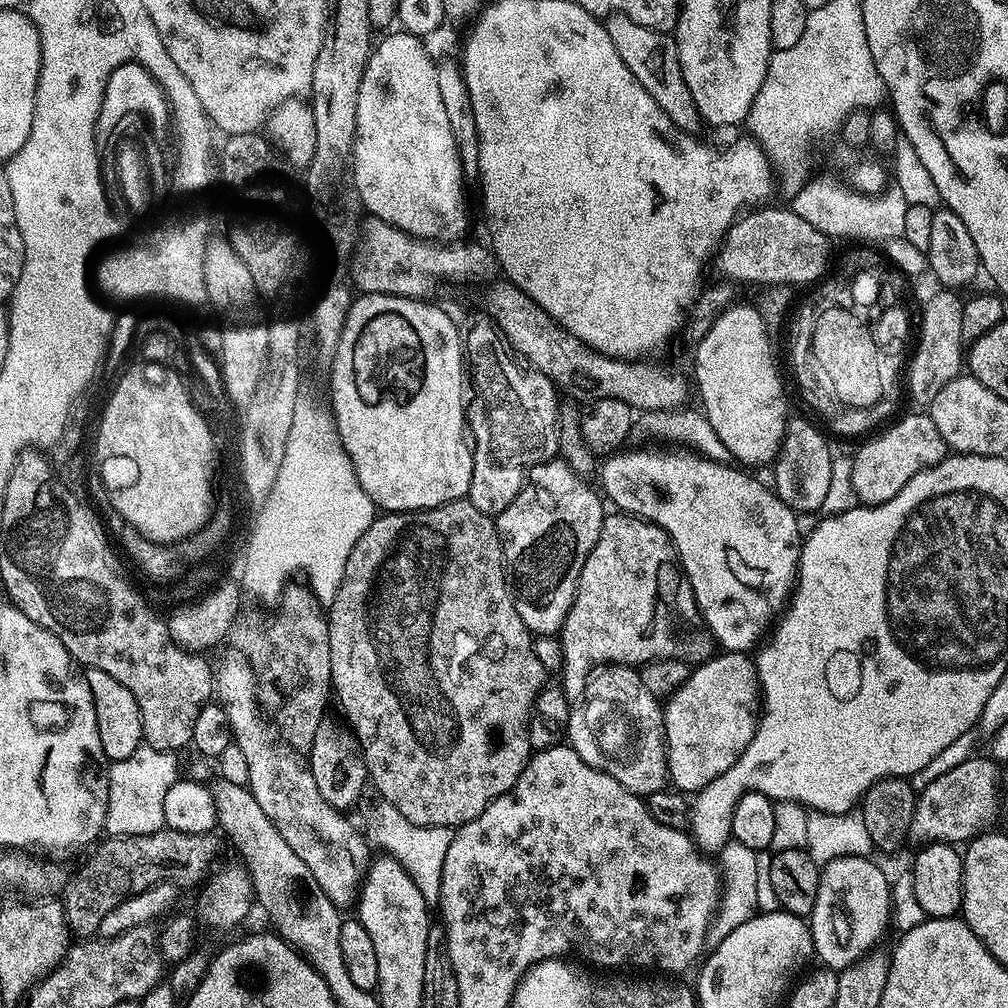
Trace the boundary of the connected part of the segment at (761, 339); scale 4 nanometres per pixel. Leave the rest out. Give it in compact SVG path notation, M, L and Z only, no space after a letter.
M751 303L739 304L725 308L714 326L710 326L706 338L702 338L702 342L695 345L694 388L695 391L696 388L700 391L699 403L702 405L704 417L708 419L710 426L714 426L714 434L722 438L726 450L730 450L733 461L740 466L771 465L780 452L780 444L784 441L784 428L788 425L790 411L788 412L788 404L784 401L784 384L780 381L780 372L776 369L775 358L772 357L773 341L762 322L760 311Z

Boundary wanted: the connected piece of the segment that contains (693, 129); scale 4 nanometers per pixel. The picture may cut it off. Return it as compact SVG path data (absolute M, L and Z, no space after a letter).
M614 12L603 21L606 34L610 34L610 42L622 62L630 66L630 74L642 82L646 94L662 106L666 118L674 122L674 126L683 128L684 131L693 134L699 133L702 128L702 119L694 97L690 94L690 86L686 86L686 78L682 78L682 66L678 62L678 50L676 49L675 35L658 30L650 30L650 26L642 26L634 22L634 18L626 18L626 14Z

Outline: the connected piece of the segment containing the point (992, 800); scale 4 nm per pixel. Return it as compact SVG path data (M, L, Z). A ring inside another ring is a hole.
M991 759L963 760L954 770L946 770L942 778L934 778L930 786L919 789L912 825L907 835L925 844L963 845L973 836L983 833L996 812L996 768Z

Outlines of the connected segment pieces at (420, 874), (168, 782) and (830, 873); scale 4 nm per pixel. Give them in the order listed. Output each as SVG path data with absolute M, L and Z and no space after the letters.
M381 803L379 807L376 820L380 823L380 840L385 848L383 851L401 864L402 870L418 886L418 891L428 906L439 905L442 890L442 866L446 862L446 850L450 850L453 829L442 826L418 826L410 822L410 818L398 814L394 806Z
M141 746L138 750L134 750L134 754L130 754L130 758L111 761L108 770L108 809L103 826L103 831L108 836L154 834L165 827L162 802L166 798L166 790L170 790L170 786L174 786L174 782L178 778L176 759L178 759L177 753Z
M839 856L833 860L828 861L820 869L820 881L818 882L818 898L814 898L814 910L810 917L810 927L812 929L812 946L815 955L820 956L819 963L825 968L839 970L850 965L865 952L869 951L875 944L873 944L880 936L880 934L888 927L890 922L890 913L892 911L892 889L890 887L890 876L887 876L878 865L875 864L875 859L867 856Z

